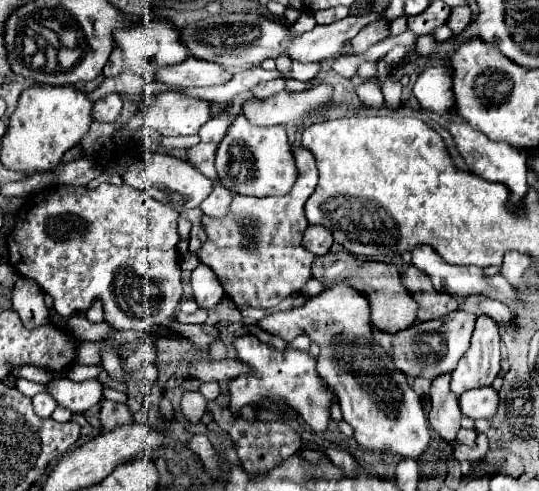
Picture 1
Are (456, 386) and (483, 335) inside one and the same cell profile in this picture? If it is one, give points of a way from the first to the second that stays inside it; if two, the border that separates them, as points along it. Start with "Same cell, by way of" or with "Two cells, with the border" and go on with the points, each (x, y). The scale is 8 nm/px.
Same cell, by way of (469, 376), (485, 367)

